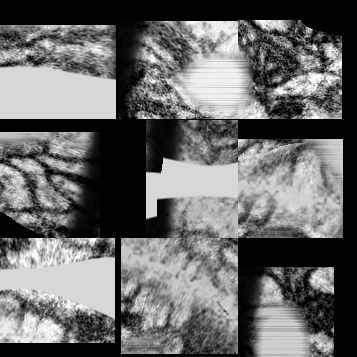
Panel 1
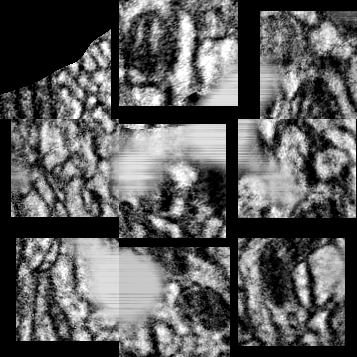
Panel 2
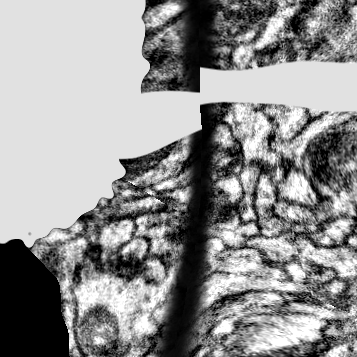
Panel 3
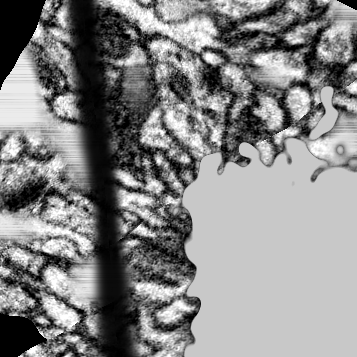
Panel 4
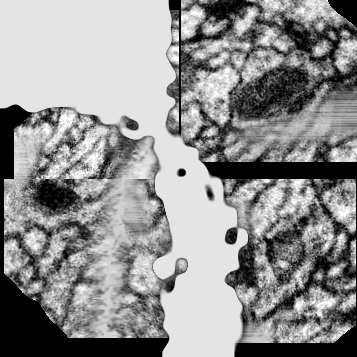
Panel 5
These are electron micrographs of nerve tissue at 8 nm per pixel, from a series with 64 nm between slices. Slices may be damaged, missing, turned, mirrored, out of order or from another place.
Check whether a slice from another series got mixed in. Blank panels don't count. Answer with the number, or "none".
none

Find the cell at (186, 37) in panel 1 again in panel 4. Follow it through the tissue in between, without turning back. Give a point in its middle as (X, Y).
(78, 210)

